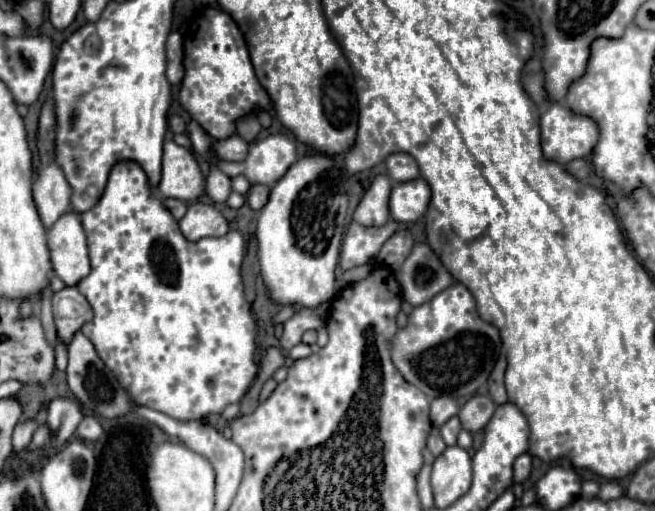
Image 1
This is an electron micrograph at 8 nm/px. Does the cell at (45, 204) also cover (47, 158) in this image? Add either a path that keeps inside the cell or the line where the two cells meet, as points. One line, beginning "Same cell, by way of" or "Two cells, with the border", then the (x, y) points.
Same cell, by way of (44, 181)

